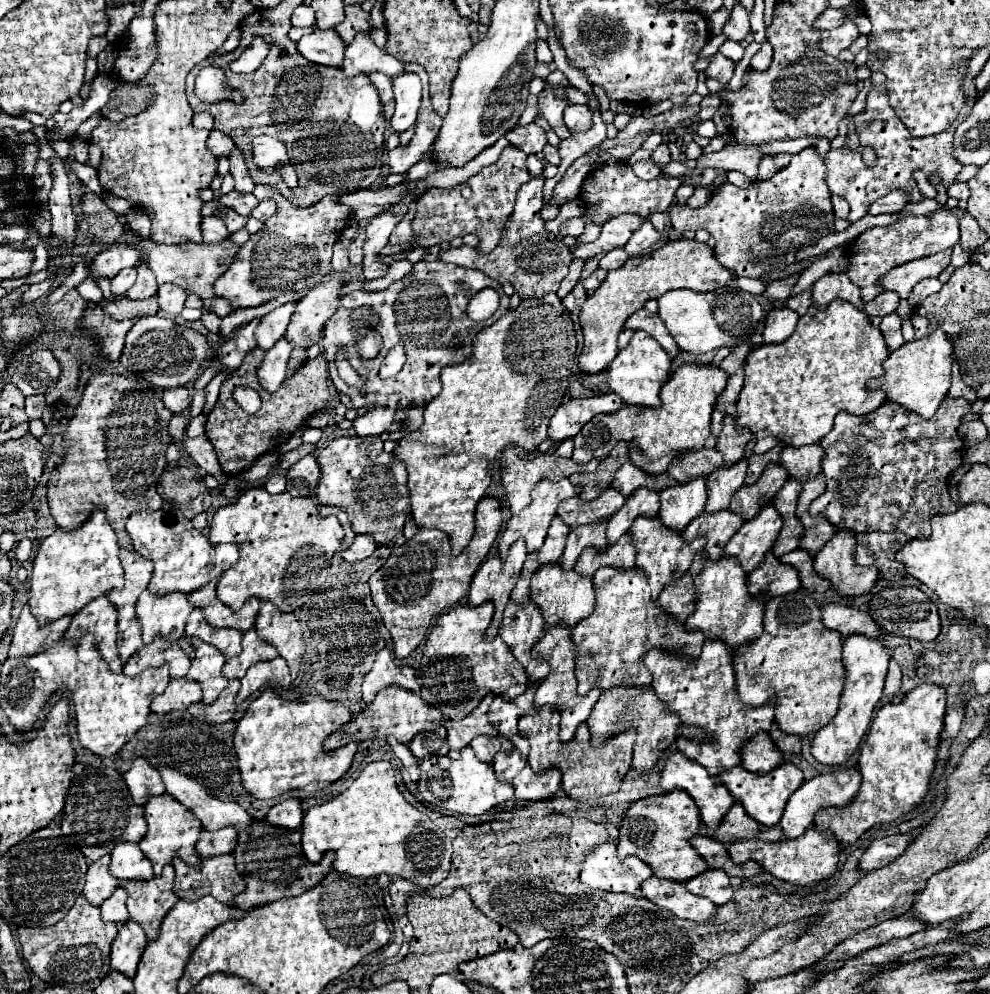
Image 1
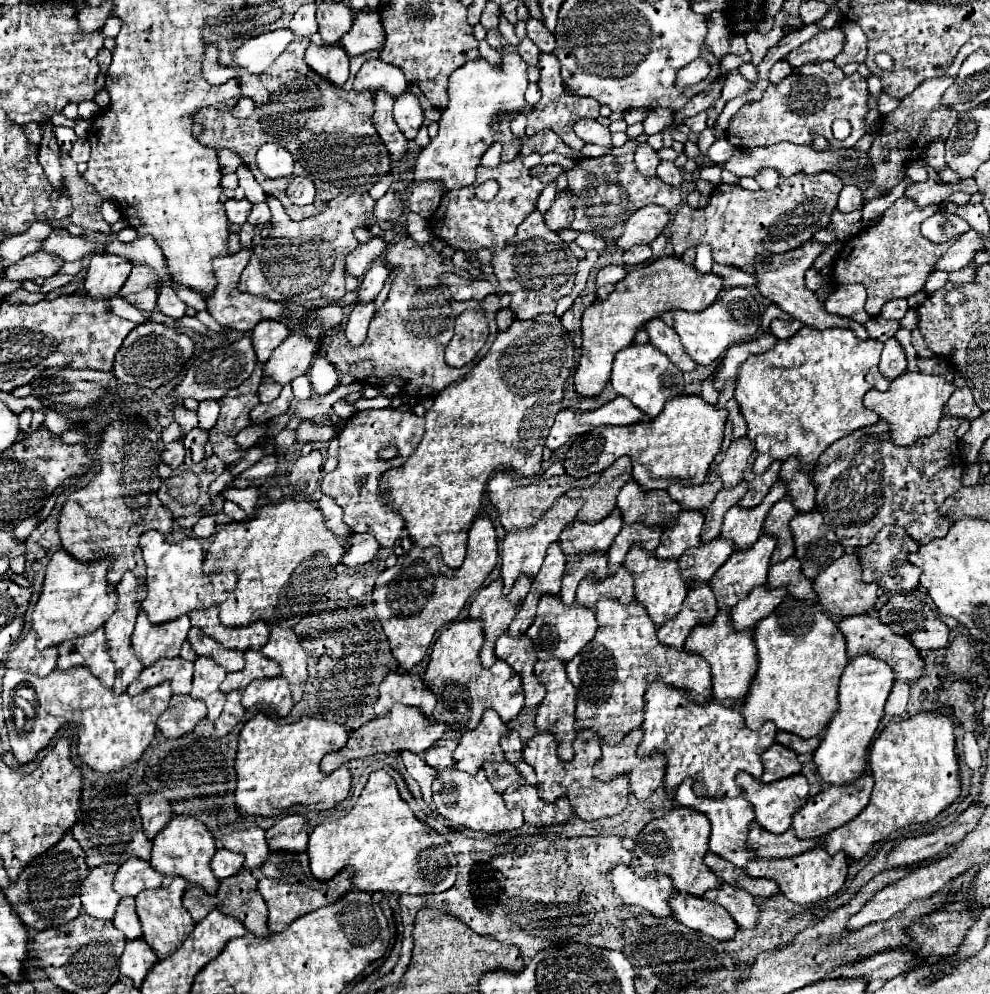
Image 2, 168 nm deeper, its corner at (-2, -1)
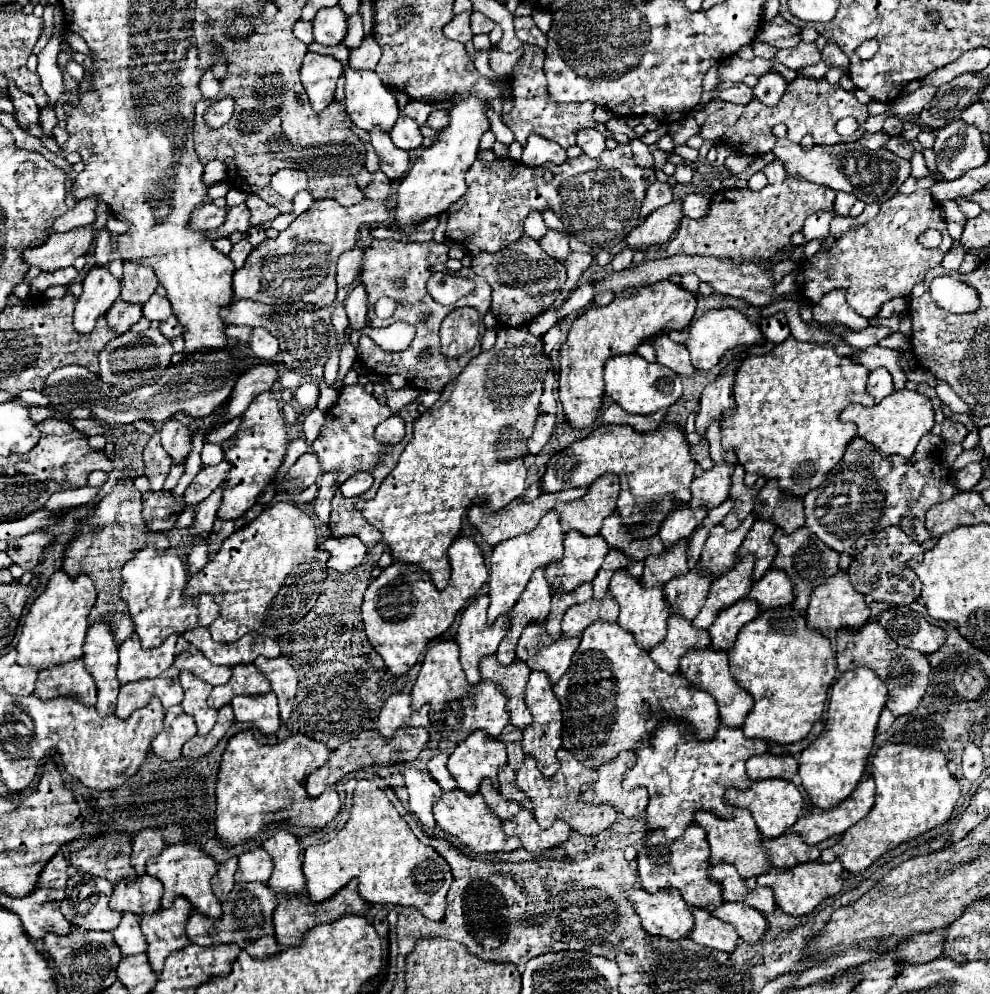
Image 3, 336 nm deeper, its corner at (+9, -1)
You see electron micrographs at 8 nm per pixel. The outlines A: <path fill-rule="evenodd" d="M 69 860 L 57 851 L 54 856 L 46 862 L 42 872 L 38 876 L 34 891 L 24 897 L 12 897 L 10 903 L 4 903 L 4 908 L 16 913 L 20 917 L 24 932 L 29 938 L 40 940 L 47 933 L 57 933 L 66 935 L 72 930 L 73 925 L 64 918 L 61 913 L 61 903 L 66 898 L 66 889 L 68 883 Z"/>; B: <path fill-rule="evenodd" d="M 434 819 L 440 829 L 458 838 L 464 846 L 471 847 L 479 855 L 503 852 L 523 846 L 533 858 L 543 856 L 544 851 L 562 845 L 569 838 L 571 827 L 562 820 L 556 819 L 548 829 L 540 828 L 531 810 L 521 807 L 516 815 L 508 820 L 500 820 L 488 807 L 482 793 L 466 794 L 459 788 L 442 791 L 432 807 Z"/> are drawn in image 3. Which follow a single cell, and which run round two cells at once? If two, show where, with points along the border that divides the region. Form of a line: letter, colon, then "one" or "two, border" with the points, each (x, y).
A: one
B: two, border (502, 821), (500, 826), (509, 835), (515, 835), (521, 845)

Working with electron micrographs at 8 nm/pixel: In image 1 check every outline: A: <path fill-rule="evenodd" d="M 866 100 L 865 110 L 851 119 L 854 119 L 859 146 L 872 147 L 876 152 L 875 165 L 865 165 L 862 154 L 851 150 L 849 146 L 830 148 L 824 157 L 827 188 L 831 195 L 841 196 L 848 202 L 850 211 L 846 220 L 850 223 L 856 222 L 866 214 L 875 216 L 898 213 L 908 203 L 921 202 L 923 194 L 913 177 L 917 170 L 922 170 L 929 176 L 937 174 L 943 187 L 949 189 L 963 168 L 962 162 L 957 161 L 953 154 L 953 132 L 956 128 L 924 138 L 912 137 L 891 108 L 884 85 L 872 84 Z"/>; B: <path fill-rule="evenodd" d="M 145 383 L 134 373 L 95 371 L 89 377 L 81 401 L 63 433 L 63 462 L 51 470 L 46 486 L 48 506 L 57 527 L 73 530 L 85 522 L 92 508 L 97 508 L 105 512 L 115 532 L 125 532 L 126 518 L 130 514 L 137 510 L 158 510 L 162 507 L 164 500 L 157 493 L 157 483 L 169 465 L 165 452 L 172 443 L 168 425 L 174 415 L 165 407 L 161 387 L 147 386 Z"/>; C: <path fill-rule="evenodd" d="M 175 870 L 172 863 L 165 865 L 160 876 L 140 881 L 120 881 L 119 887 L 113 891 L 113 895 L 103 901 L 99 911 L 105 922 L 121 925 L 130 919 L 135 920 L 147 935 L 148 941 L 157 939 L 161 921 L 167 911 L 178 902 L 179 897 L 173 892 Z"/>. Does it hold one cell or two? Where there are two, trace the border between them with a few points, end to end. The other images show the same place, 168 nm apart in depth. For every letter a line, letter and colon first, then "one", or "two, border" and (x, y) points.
A: two, border (908, 202), (907, 195), (902, 190), (895, 189), (874, 200), (868, 206), (868, 213)
B: one
C: two, border (120, 884), (127, 892), (125, 906), (130, 918)

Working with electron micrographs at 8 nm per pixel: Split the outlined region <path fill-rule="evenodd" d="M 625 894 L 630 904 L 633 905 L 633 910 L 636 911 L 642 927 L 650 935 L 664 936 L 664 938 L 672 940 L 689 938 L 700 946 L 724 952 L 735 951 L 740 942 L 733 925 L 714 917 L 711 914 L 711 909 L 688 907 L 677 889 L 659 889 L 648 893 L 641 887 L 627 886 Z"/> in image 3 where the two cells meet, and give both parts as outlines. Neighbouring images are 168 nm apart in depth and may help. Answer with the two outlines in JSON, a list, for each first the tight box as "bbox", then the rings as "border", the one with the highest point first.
[{"bbox":[625,886,694,940],"border":[[[627,886],[625,894],[647,933],[672,940],[689,938],[694,919],[677,889],[648,893],[641,887]]]},{"bbox":[688,906,740,951],"border":[[[691,906],[688,908],[694,919],[693,929],[689,932],[689,939],[692,939],[693,943],[717,951],[736,950],[740,938],[733,925],[714,917],[711,909]]]}]

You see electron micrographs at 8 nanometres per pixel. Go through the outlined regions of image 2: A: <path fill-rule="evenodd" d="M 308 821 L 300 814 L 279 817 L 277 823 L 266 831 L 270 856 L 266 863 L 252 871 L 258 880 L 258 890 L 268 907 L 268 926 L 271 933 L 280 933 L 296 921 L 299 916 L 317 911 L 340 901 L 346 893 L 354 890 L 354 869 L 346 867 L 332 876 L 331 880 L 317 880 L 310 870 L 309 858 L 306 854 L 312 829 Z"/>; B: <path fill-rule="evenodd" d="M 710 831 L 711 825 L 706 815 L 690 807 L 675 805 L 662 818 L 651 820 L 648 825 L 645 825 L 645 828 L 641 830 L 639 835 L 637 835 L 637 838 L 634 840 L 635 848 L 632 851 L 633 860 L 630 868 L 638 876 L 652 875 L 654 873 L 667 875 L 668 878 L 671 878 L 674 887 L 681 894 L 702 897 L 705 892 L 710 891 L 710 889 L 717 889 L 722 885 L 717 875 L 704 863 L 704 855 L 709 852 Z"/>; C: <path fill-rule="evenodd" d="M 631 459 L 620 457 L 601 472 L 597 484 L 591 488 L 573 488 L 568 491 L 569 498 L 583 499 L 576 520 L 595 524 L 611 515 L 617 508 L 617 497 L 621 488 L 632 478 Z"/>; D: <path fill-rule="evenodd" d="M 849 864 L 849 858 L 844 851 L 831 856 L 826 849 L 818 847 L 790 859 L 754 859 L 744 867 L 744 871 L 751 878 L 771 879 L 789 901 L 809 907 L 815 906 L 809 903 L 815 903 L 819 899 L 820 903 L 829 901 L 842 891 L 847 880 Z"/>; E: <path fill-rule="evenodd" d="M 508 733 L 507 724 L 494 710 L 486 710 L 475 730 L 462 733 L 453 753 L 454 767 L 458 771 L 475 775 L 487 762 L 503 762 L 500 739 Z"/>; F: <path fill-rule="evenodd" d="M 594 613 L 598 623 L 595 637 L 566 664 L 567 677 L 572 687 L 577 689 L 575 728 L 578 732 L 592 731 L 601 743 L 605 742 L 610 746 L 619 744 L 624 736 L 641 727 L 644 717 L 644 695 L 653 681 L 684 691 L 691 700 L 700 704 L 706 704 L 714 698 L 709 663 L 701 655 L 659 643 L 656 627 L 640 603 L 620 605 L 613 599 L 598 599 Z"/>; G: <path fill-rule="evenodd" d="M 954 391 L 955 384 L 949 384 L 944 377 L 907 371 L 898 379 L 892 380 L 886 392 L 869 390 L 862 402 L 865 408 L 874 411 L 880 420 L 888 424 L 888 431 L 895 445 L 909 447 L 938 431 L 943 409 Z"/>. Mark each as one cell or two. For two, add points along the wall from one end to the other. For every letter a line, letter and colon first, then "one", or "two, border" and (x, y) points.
A: two, border (270, 852), (288, 852), (305, 852)
B: one
C: one
D: one
E: one
F: one
G: one

